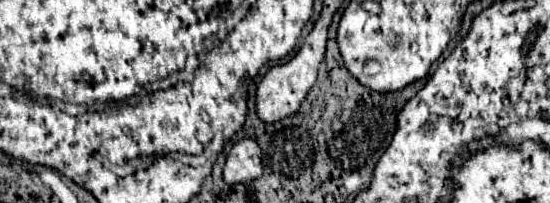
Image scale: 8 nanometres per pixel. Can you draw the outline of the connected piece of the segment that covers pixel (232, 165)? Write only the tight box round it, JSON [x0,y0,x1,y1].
[222,139,262,185]

